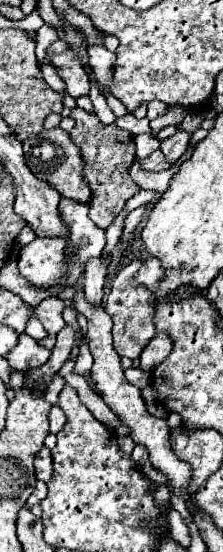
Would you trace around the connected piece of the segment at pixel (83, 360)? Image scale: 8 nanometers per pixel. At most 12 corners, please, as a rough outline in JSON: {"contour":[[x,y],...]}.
{"contour":[[86,341],[80,343],[76,373],[86,375],[92,369],[92,355]]}

